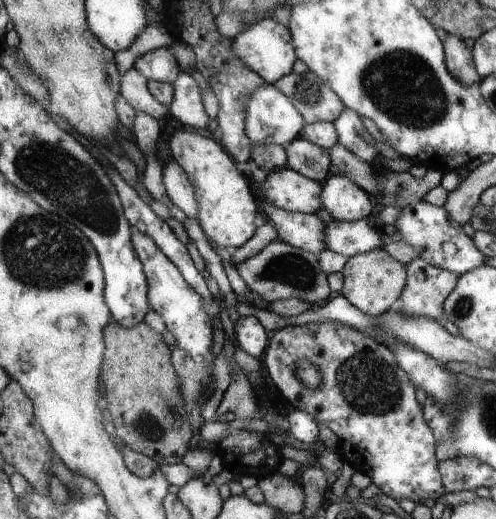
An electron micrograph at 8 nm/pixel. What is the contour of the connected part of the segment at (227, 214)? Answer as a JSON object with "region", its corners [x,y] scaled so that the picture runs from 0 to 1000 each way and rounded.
{"region":[[[389,252],[353,256],[341,272],[351,308],[373,328],[381,349],[389,355],[399,387],[399,430],[415,449],[415,457],[442,476],[478,480],[514,453],[514,418],[518,418],[518,387],[510,376],[510,356],[502,341],[486,333],[466,297],[442,276],[421,264],[397,260]]]}

